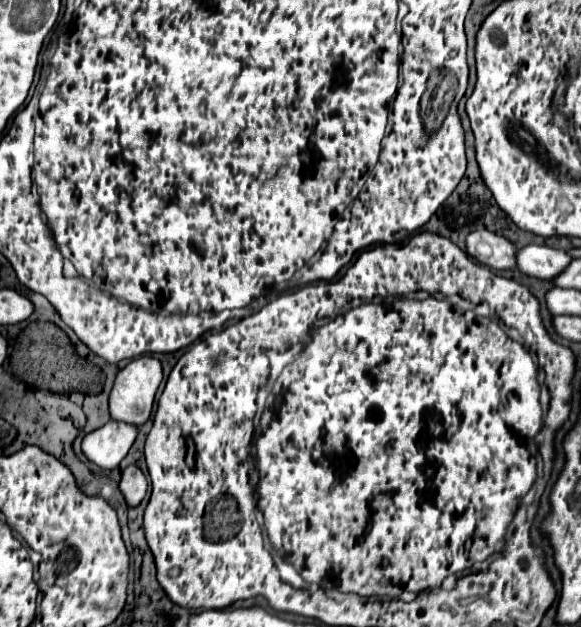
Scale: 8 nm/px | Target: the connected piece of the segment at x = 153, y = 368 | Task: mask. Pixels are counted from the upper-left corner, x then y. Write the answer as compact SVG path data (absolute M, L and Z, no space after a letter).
M139 356L135 360L131 360L115 378L115 384L113 384L113 390L109 396L111 418L141 426L151 416L153 400L155 400L155 394L157 394L161 380L163 380L163 368L155 356Z

